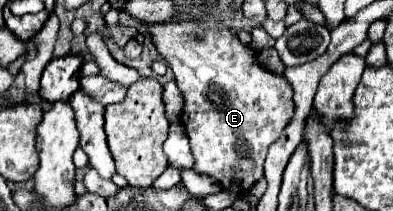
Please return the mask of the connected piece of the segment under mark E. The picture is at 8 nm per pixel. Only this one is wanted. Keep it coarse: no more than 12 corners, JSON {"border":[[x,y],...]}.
{"border":[[151,25],[195,171],[245,193],[289,81],[225,25]]}

